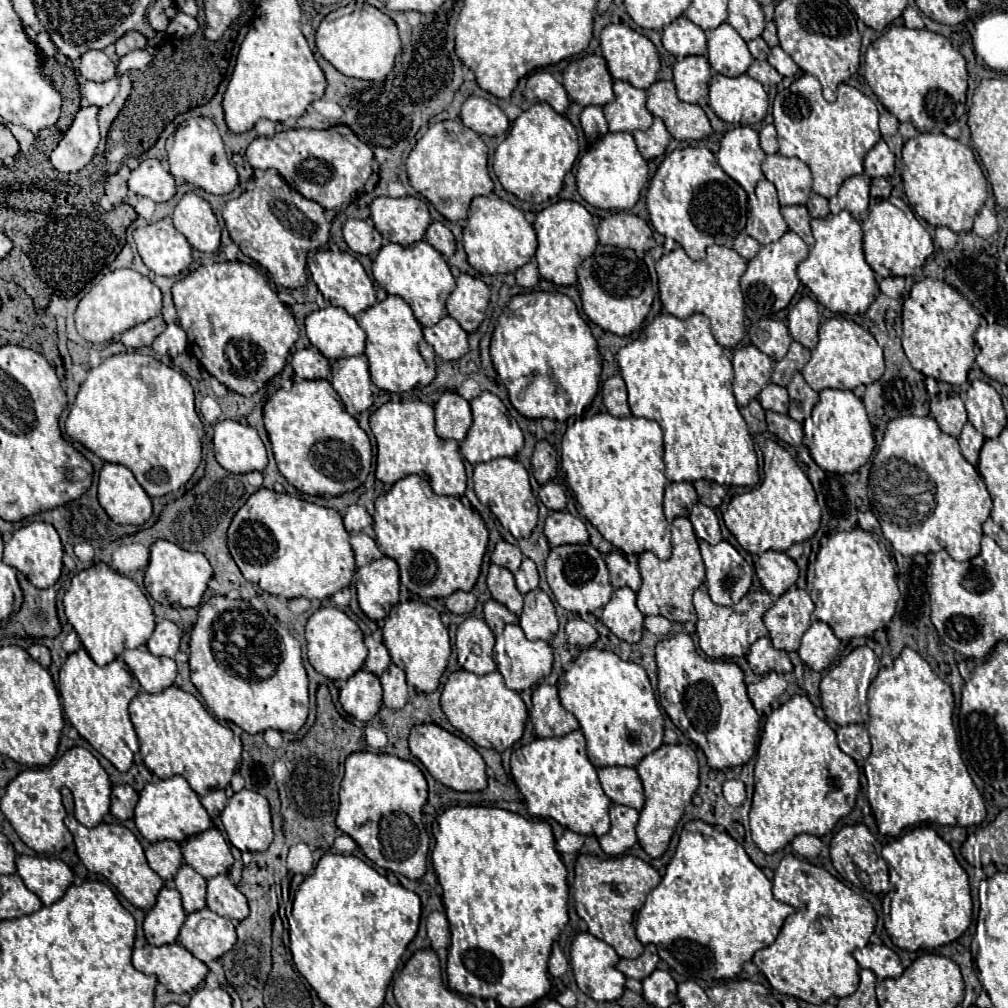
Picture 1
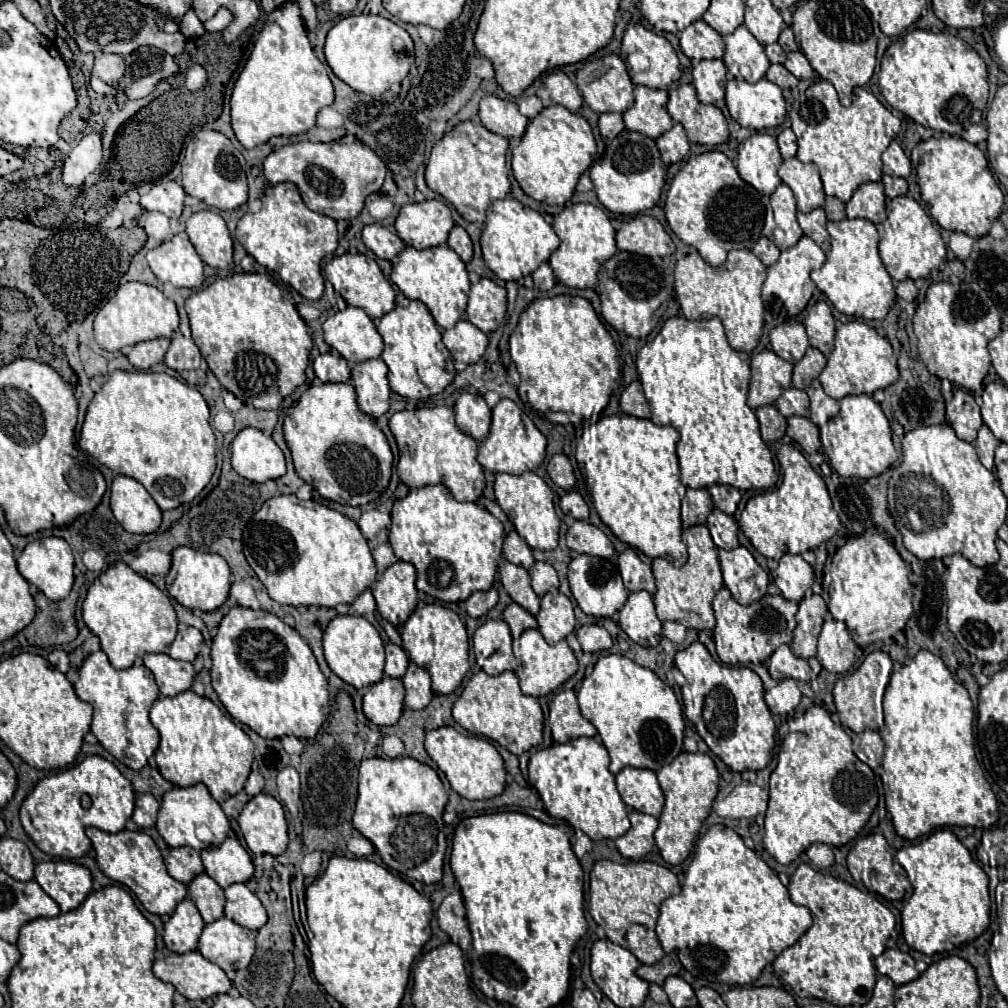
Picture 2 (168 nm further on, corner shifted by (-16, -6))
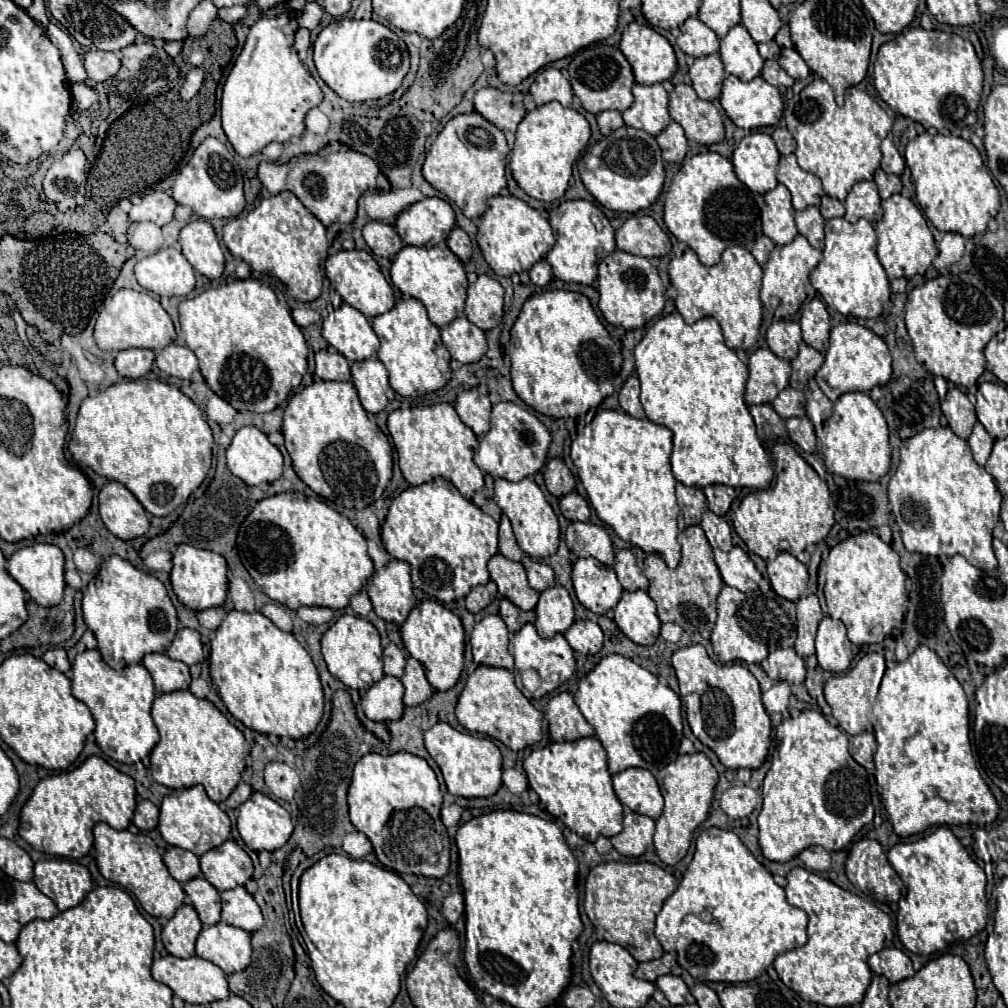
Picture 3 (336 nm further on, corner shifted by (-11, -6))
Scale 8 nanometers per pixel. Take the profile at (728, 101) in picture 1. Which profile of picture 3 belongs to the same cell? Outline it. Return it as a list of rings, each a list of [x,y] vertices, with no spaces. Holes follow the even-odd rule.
[[[727,76],[721,90],[721,106],[739,128],[775,126],[783,114],[783,100],[779,90],[761,76],[749,82]]]

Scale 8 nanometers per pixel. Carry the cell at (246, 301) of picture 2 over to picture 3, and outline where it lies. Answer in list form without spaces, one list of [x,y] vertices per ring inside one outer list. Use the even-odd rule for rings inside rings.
[[[235,280],[221,288],[209,288],[195,298],[187,298],[179,304],[179,322],[185,344],[199,358],[199,370],[209,388],[235,410],[271,412],[287,400],[293,388],[301,384],[307,372],[307,342],[301,328],[293,322],[287,306],[281,306],[274,289],[262,280]]]

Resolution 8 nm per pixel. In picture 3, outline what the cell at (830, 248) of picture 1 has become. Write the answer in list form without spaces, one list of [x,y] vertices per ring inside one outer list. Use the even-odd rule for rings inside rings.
[[[831,218],[825,222],[823,260],[809,274],[809,280],[823,300],[843,316],[877,318],[883,312],[883,304],[889,300],[891,286],[875,254],[875,246],[877,236],[869,220],[851,224],[845,218]]]

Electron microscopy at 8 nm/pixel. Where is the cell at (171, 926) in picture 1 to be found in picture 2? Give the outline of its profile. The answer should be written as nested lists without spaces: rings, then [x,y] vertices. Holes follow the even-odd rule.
[[[184,898],[176,906],[176,912],[170,916],[170,920],[164,924],[162,938],[168,950],[176,954],[184,954],[196,950],[202,928],[204,928],[204,920],[198,908],[190,898]]]

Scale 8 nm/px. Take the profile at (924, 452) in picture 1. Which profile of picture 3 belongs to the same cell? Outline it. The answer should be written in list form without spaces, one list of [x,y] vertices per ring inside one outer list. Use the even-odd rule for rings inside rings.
[[[927,428],[901,444],[901,464],[889,482],[889,502],[895,522],[901,528],[903,544],[909,552],[929,556],[961,554],[975,568],[983,568],[985,572],[997,566],[997,558],[991,548],[991,532],[999,520],[1001,494],[995,486],[993,476],[973,460],[969,444],[963,438],[955,436],[951,428]]]

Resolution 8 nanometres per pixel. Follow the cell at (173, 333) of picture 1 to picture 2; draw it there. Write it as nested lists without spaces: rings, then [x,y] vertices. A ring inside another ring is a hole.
[[[182,334],[180,336],[174,336],[172,338],[172,344],[166,352],[166,358],[164,358],[166,366],[182,372],[182,370],[196,370],[200,368],[200,362],[202,362],[202,356],[200,356],[200,350],[198,346],[194,344],[192,338],[184,338]]]

